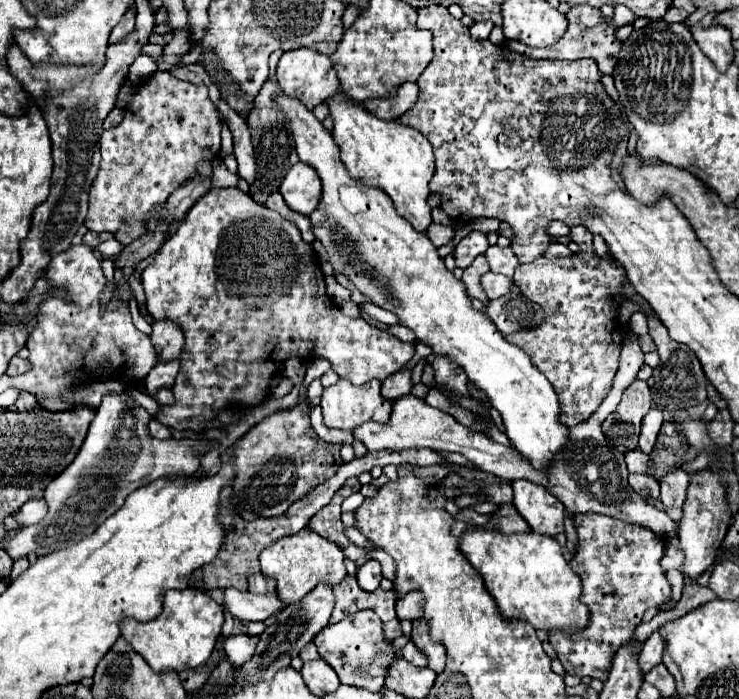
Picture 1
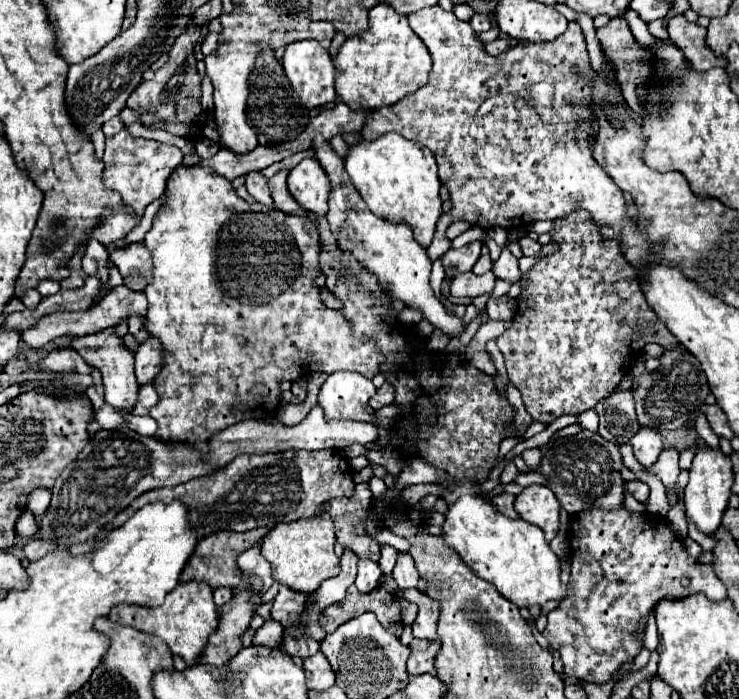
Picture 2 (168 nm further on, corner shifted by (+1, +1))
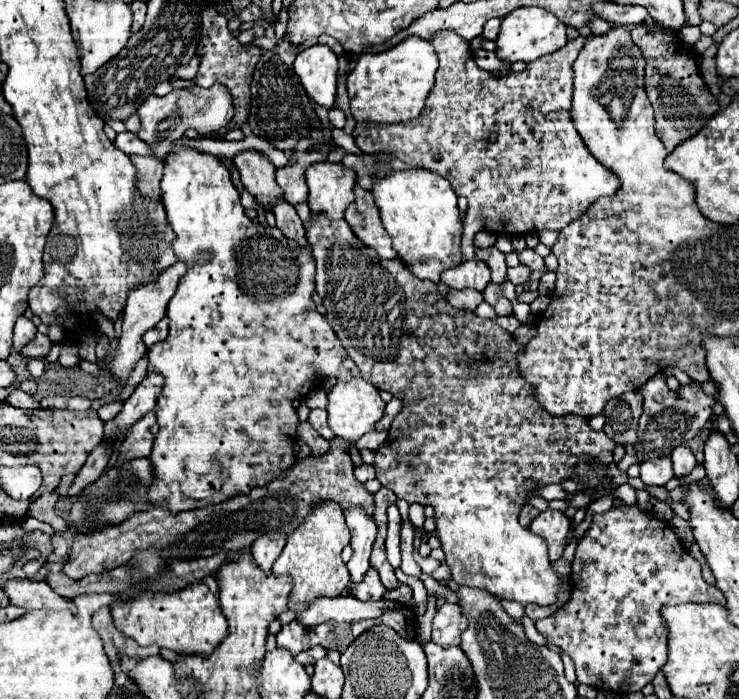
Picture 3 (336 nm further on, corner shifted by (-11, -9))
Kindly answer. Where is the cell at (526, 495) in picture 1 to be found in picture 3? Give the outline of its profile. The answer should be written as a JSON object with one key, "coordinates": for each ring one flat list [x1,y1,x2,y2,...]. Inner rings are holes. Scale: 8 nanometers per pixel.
{"coordinates":[[546,510,540,512,532,524,528,526,534,534,542,536,548,544,548,558,554,562,562,556,564,546,566,546,566,534,570,528,570,520,558,512,558,510]]}

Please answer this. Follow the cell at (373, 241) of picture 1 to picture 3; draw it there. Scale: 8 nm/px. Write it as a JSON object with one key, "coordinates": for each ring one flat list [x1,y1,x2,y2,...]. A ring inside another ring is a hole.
{"coordinates":[[356,186,354,188,356,200,346,208,346,220,354,234,370,248,378,252,380,258,398,258,398,254,392,248,392,240,388,232,384,230,378,214,378,206,374,202,372,192]]}

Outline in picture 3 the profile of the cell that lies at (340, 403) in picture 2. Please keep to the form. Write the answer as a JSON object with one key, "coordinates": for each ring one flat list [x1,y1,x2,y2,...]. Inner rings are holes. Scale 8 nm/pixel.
{"coordinates":[[360,376,352,378,350,382,336,382,336,386,328,394,328,424,330,424,330,430,336,436,354,444,360,436,374,430,374,424,384,416,384,408,386,408,386,404,382,402,376,386,362,380]]}

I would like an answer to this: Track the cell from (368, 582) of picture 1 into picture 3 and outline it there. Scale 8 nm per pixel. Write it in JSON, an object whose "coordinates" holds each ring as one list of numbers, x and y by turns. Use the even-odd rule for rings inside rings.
{"coordinates":[[368,568,360,584,348,584,348,592,350,596,360,598,360,600,382,600,386,588,382,586,378,572,374,568]]}

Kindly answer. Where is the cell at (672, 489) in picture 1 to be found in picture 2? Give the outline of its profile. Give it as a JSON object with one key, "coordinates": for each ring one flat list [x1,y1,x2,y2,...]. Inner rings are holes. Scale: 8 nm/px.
{"coordinates":[[664,450,658,458,658,462,650,468,662,482,668,490,674,490,676,488,676,480,678,480,678,474,680,474,680,468,678,468,678,452,676,450]]}

